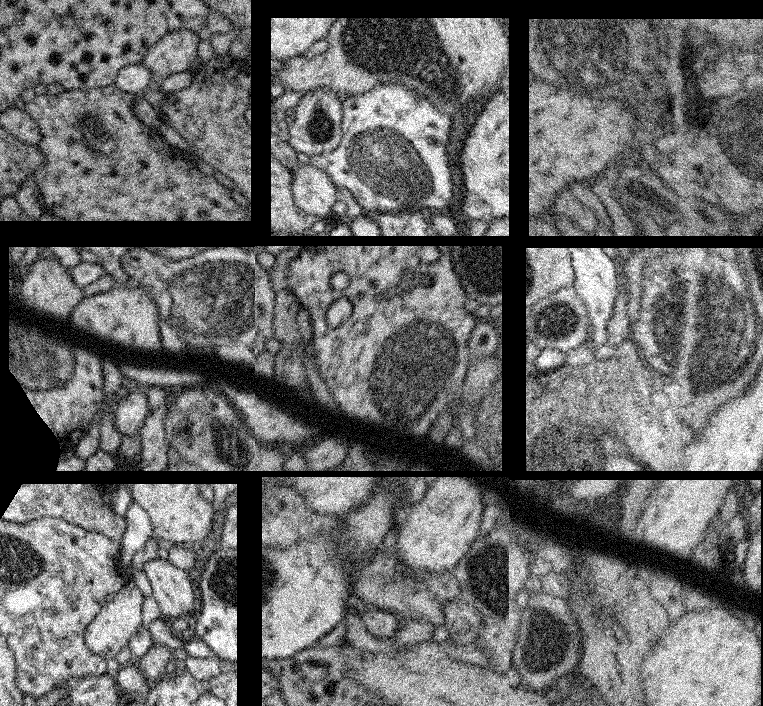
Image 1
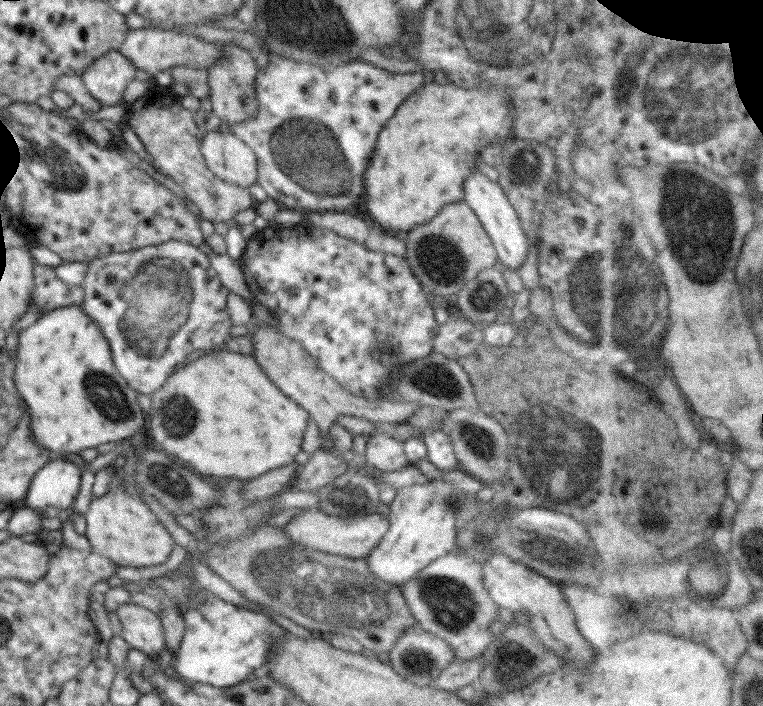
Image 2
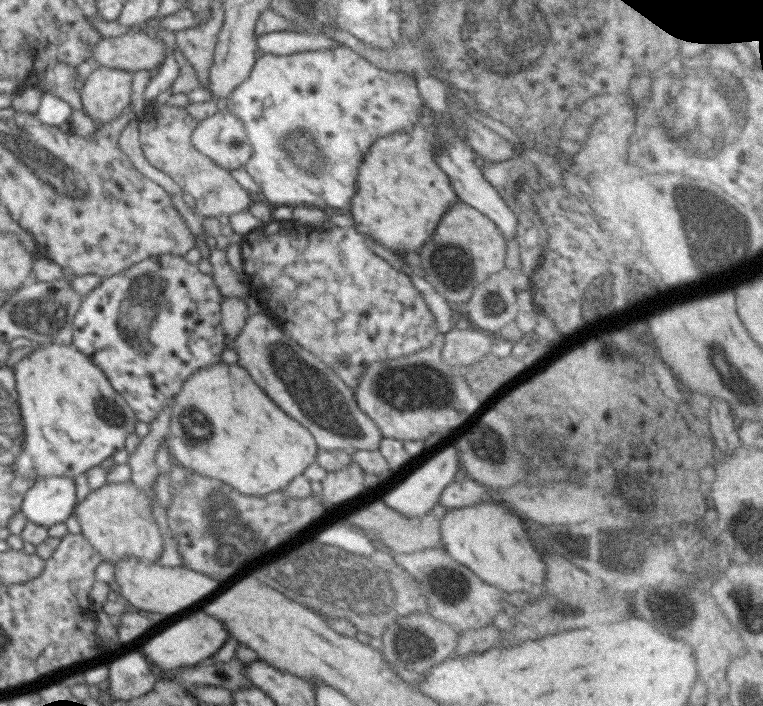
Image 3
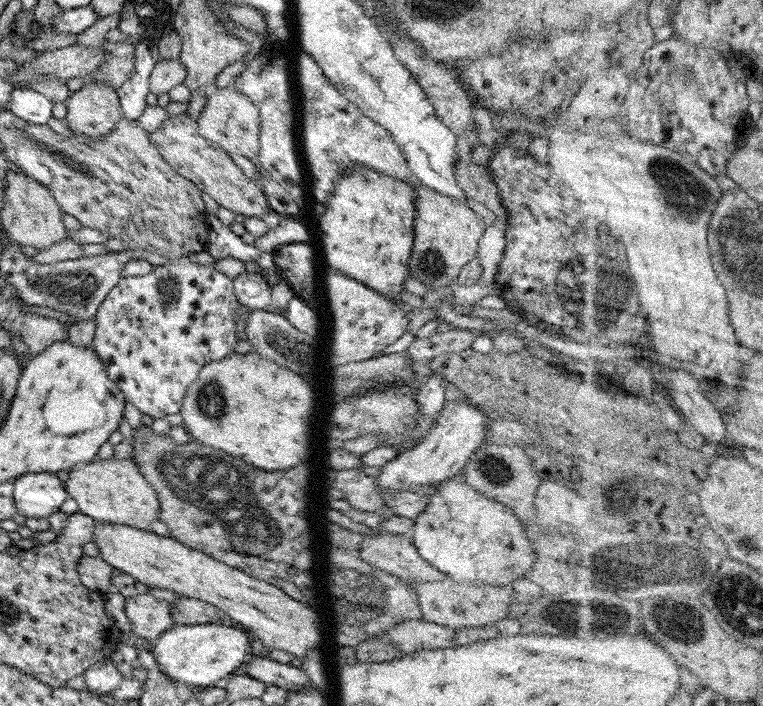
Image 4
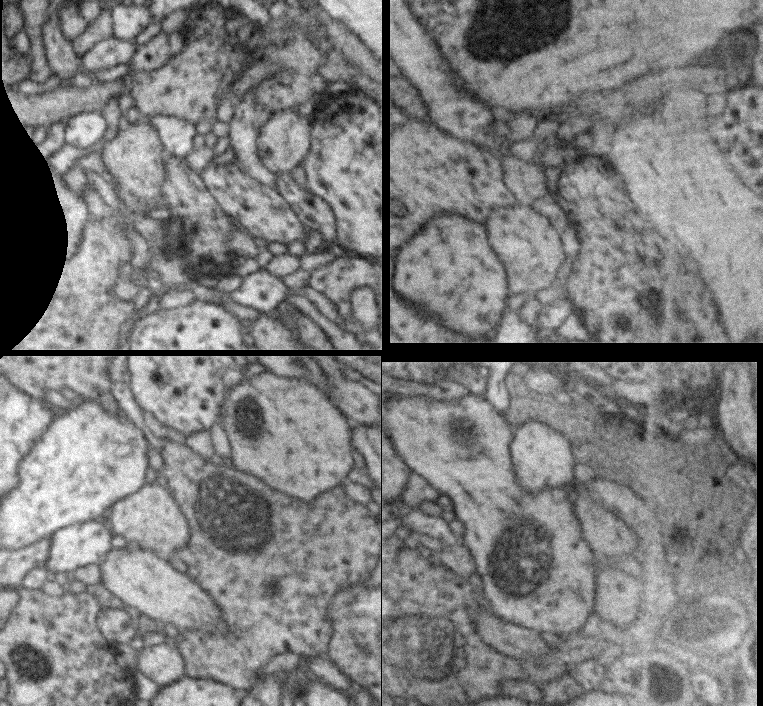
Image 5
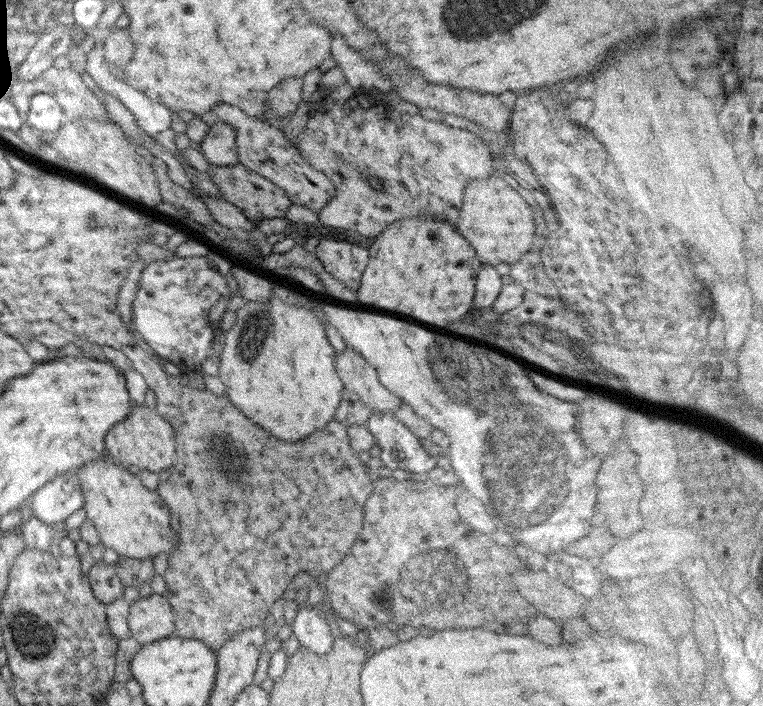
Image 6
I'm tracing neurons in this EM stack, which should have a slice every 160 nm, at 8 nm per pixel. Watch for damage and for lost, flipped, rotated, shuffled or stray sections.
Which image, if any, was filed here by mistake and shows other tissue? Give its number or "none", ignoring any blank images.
none

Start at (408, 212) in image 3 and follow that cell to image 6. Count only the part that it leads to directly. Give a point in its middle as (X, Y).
(417, 276)

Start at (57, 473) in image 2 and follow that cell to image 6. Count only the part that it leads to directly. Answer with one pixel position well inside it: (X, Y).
(64, 496)

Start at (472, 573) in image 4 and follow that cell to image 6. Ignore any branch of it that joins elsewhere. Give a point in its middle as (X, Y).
(519, 451)

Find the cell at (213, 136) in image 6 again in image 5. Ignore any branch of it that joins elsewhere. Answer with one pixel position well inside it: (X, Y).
(247, 119)

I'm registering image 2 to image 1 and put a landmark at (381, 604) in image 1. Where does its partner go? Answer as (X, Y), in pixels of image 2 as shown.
(340, 626)

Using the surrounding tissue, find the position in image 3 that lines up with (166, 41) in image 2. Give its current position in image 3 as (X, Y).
(169, 41)

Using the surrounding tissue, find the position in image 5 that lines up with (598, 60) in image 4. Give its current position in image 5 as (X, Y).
(676, 95)

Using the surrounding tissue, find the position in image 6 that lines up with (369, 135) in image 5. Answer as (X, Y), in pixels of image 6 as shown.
(358, 111)

